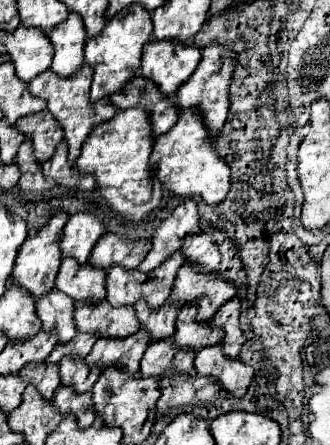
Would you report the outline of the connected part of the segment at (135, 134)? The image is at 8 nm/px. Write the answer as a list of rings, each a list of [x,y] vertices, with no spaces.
[[[130,108],[118,112],[112,120],[94,128],[94,132],[82,146],[82,154],[76,162],[78,172],[96,178],[102,198],[116,214],[122,216],[122,220],[142,222],[160,204],[160,184],[158,180],[154,180],[154,174],[148,164],[152,144],[154,138],[150,132],[148,112]]]

